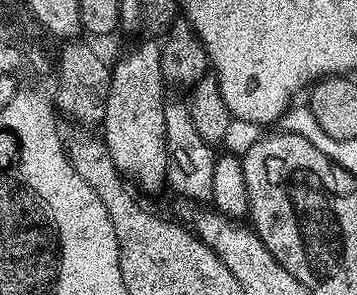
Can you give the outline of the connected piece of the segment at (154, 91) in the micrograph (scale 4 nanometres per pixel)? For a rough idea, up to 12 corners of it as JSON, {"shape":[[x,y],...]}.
{"shape":[[156,41],[112,63],[99,126],[118,172],[153,194],[169,176]]}

